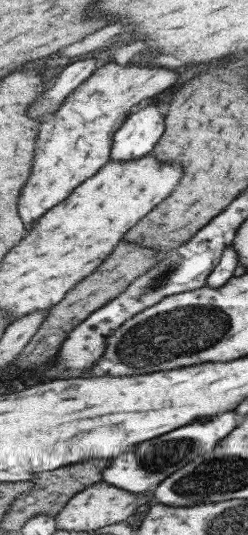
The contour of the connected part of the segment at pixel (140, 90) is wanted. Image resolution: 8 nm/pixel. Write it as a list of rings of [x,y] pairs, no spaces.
[[[106,63],[78,85],[54,111],[54,117],[44,121],[38,129],[38,161],[34,161],[34,173],[30,173],[30,181],[26,181],[26,189],[22,189],[22,201],[18,201],[18,213],[22,213],[26,227],[102,168],[108,162],[113,134],[128,113],[154,101],[148,97],[168,89],[176,77],[176,73],[160,67],[146,69],[146,65],[122,67]]]

